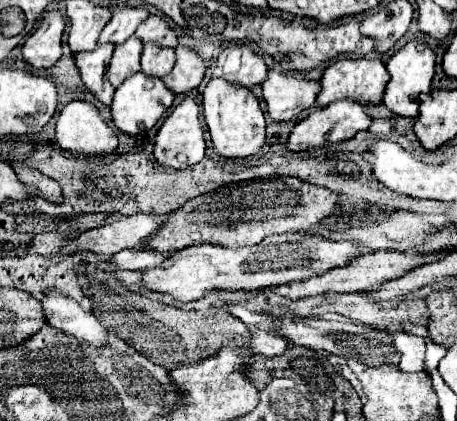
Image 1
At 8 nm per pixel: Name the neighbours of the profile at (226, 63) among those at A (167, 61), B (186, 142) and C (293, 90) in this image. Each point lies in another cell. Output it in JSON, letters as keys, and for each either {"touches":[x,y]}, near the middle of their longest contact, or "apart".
{"A":"apart","B":"apart","C":{"touches":[266,77]}}

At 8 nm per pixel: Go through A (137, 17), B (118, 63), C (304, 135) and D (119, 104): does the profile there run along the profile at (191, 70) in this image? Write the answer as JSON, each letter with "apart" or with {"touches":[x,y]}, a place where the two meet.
{"A":"apart","B":"apart","C":"apart","D":{"touches":[167,88]}}

